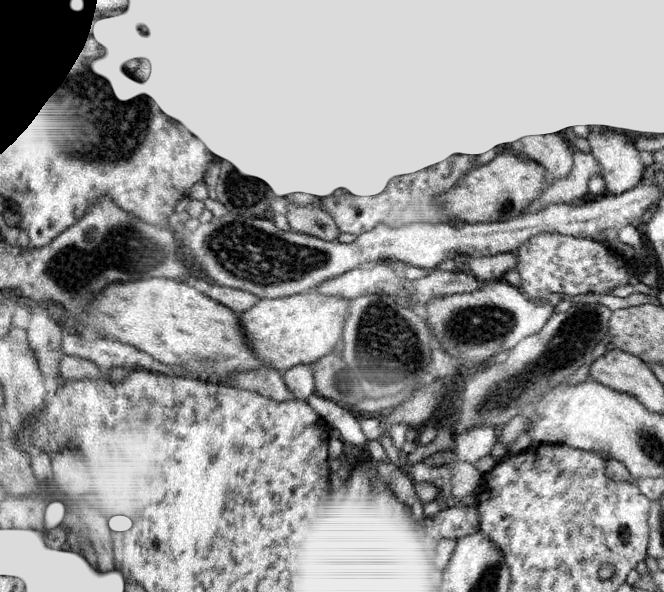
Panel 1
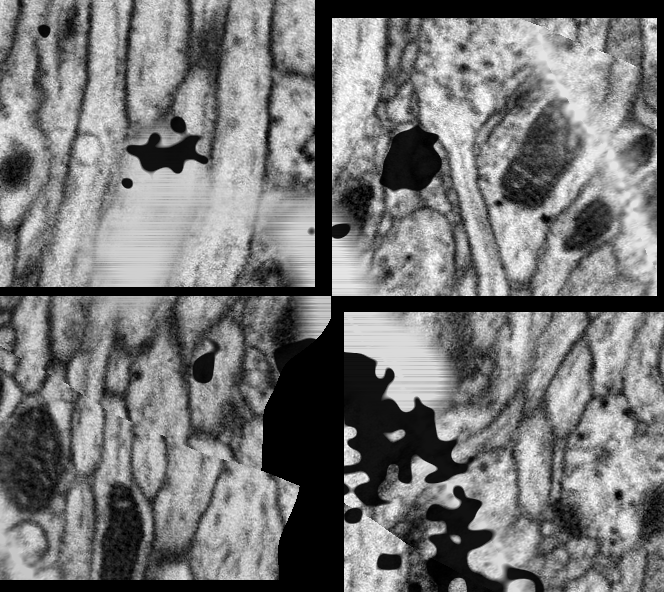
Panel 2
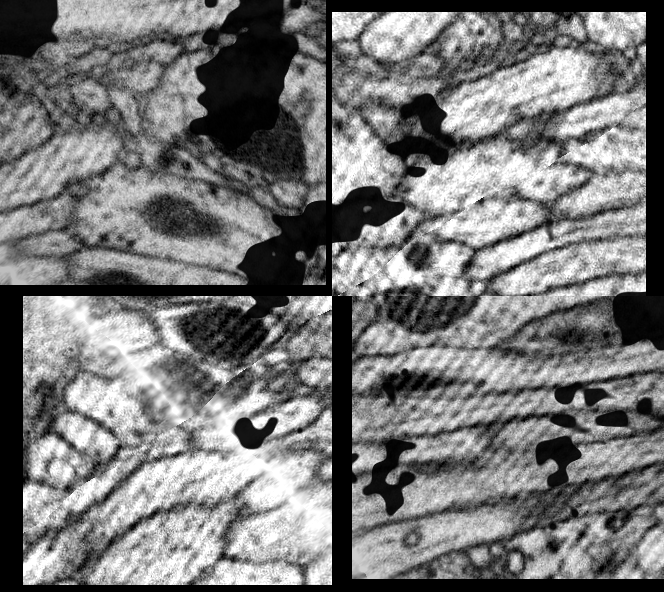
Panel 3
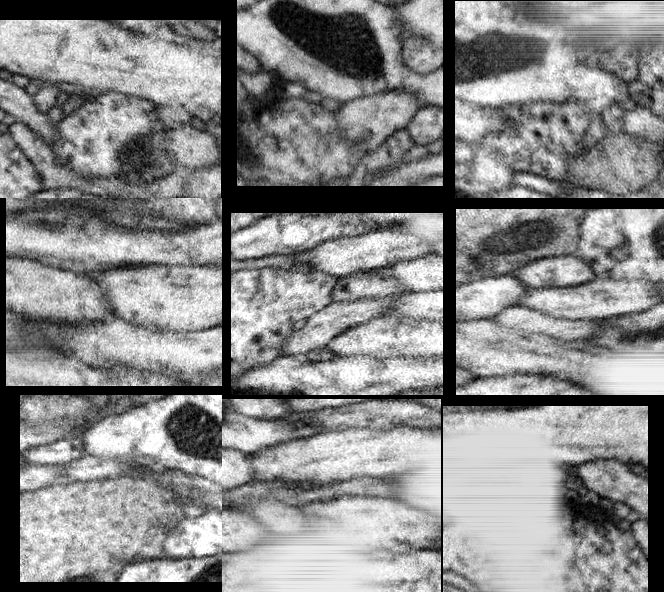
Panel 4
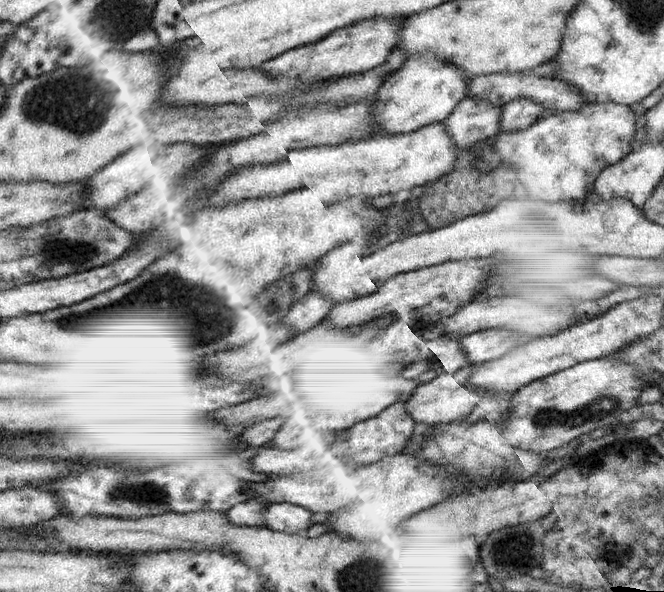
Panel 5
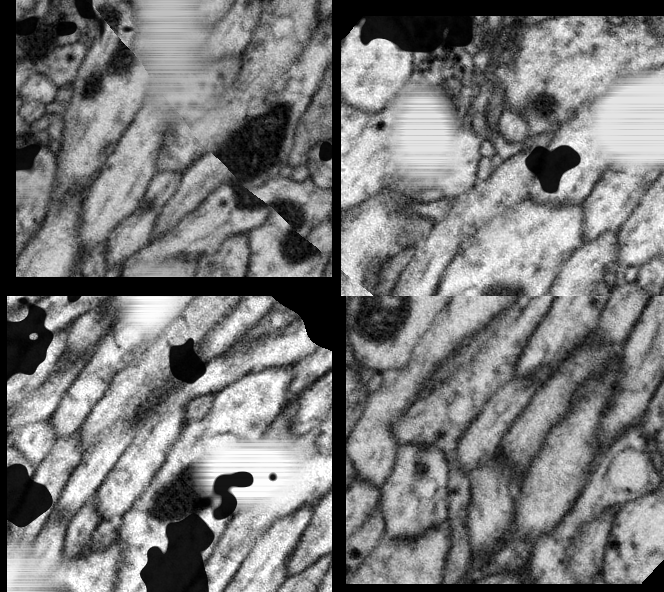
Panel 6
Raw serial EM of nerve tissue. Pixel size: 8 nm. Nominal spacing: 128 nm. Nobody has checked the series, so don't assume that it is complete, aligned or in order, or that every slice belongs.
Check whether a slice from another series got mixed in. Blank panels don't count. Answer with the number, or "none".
1

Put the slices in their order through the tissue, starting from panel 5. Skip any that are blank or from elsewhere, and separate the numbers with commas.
5, 6, 3, 2, 4

